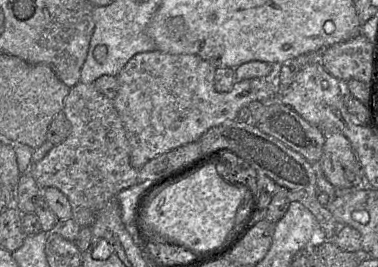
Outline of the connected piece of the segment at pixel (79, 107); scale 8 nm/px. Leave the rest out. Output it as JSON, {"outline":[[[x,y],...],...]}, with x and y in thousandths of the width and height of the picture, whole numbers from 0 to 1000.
{"outline":[[[209,307],[201,318],[196,318],[193,326],[188,326],[183,352],[172,367],[164,416],[169,419],[172,434],[177,438],[177,446],[183,449],[183,457],[188,464],[188,487],[185,487],[183,506],[177,509],[177,517],[167,532],[161,532],[151,543],[143,543],[140,554],[106,603],[101,603],[93,614],[85,614],[85,603],[82,603],[82,625],[71,644],[77,644],[85,655],[85,663],[93,670],[98,689],[111,708],[124,704],[124,700],[148,700],[161,719],[167,719],[177,734],[177,742],[185,757],[188,779],[190,779],[190,816],[206,839],[212,839],[217,850],[220,846],[241,846],[251,824],[257,798],[294,745],[307,742],[307,730],[320,712],[362,689],[362,633],[357,633],[344,610],[341,528],[339,528],[339,517],[333,506],[328,468],[317,446],[317,434],[315,434],[307,404],[302,401],[299,371],[288,371],[286,363],[280,363],[272,352],[267,352],[265,345],[259,345],[254,337],[254,330],[249,326],[246,311],[243,315],[225,315],[225,311]]]}

